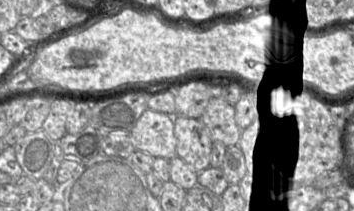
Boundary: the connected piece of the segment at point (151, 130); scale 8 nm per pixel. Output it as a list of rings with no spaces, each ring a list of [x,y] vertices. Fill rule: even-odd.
[[[146,109],[130,135],[137,150],[154,158],[171,160],[177,156],[174,118],[168,114]]]

